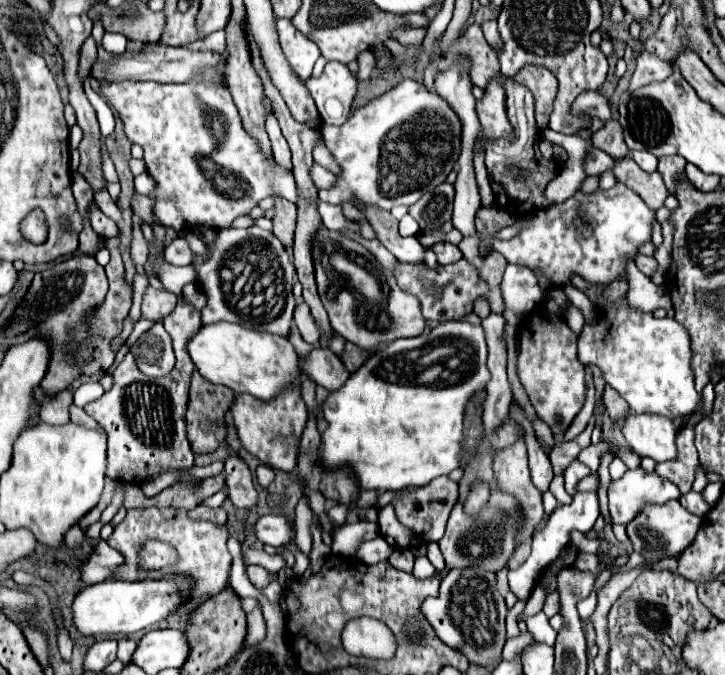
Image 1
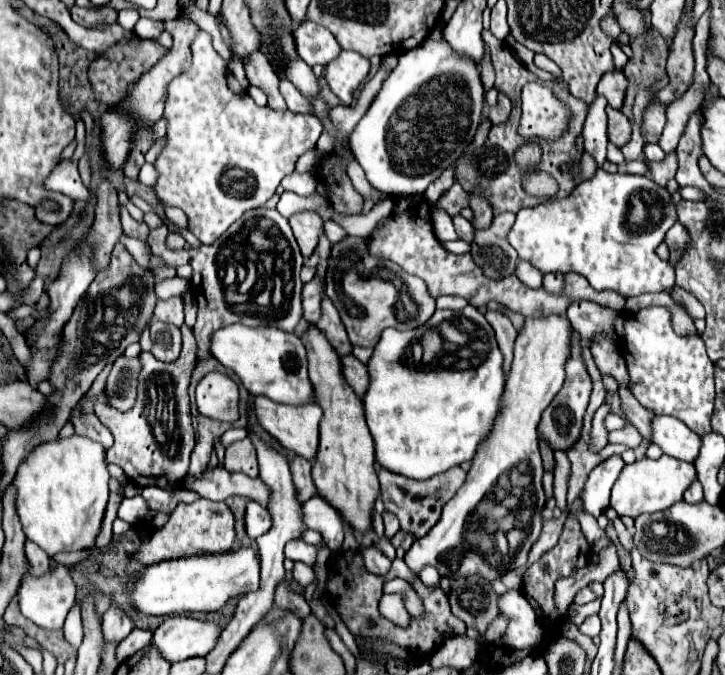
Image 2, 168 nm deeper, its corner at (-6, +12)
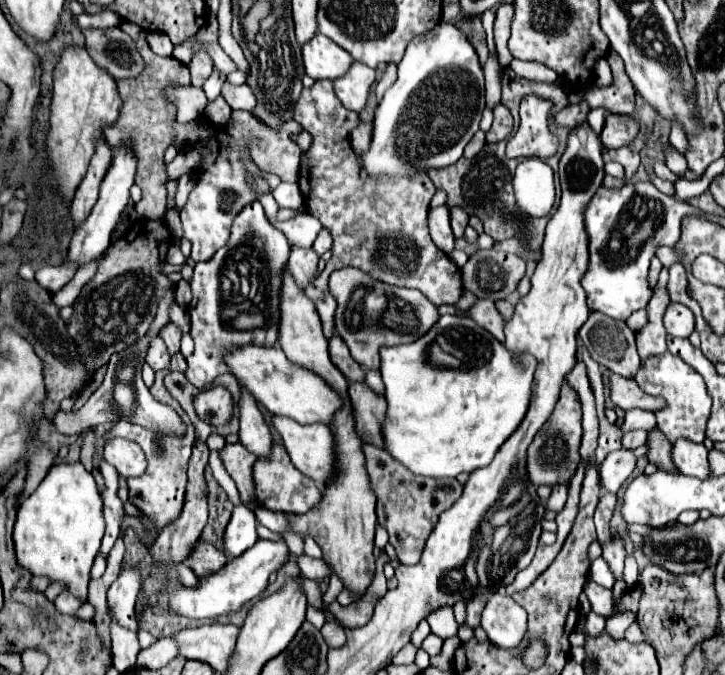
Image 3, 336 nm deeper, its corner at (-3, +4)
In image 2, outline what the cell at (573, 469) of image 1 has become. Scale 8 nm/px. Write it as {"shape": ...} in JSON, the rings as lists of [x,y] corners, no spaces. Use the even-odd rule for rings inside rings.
{"shape":[[[602,404],[600,410],[596,412],[594,420],[592,420],[592,450],[598,452],[600,448],[604,448],[608,444],[608,430],[604,426],[606,416],[610,414],[610,404]]]}

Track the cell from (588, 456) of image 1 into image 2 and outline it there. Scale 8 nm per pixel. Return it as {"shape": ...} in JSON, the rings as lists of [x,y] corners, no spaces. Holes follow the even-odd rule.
{"shape":[[[628,424],[622,430],[614,430],[610,434],[610,442],[614,442],[614,444],[620,442],[620,444],[626,444],[628,448],[636,448],[642,442],[642,436],[640,436],[640,432],[636,432],[636,428],[632,424]]]}

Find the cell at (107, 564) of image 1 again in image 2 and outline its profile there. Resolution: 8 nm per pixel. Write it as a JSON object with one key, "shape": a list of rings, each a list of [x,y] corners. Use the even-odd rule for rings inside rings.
{"shape":[[[204,498],[194,500],[192,504],[178,504],[170,514],[168,524],[162,530],[156,530],[150,540],[142,540],[136,560],[142,564],[154,564],[162,560],[196,556],[196,554],[220,554],[232,548],[234,542],[234,516],[224,502],[210,502]]]}

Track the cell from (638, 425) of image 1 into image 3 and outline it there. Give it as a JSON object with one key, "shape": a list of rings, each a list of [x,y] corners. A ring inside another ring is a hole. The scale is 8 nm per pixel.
{"shape":[[[679,438],[671,446],[671,460],[675,468],[685,476],[695,478],[709,478],[709,462],[707,462],[707,448],[703,444],[695,444],[691,440]]]}

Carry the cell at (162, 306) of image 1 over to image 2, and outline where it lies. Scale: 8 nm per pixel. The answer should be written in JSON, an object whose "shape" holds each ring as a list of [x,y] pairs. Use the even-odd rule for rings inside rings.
{"shape":[[[170,298],[166,302],[158,300],[156,310],[154,310],[154,318],[162,320],[166,324],[176,324],[178,328],[184,324],[184,306],[182,306],[182,298]]]}

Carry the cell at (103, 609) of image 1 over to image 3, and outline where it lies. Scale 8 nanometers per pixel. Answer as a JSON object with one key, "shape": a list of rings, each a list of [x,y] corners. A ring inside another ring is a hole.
{"shape":[[[257,540],[257,544],[249,550],[245,550],[237,558],[229,558],[227,564],[213,574],[199,576],[197,586],[185,586],[177,584],[169,592],[169,610],[177,612],[179,616],[195,618],[195,620],[207,620],[207,618],[218,618],[238,611],[243,604],[251,598],[259,596],[267,588],[269,576],[277,570],[277,566],[283,566],[285,560],[289,560],[289,550],[285,542],[271,542],[271,540]]]}

